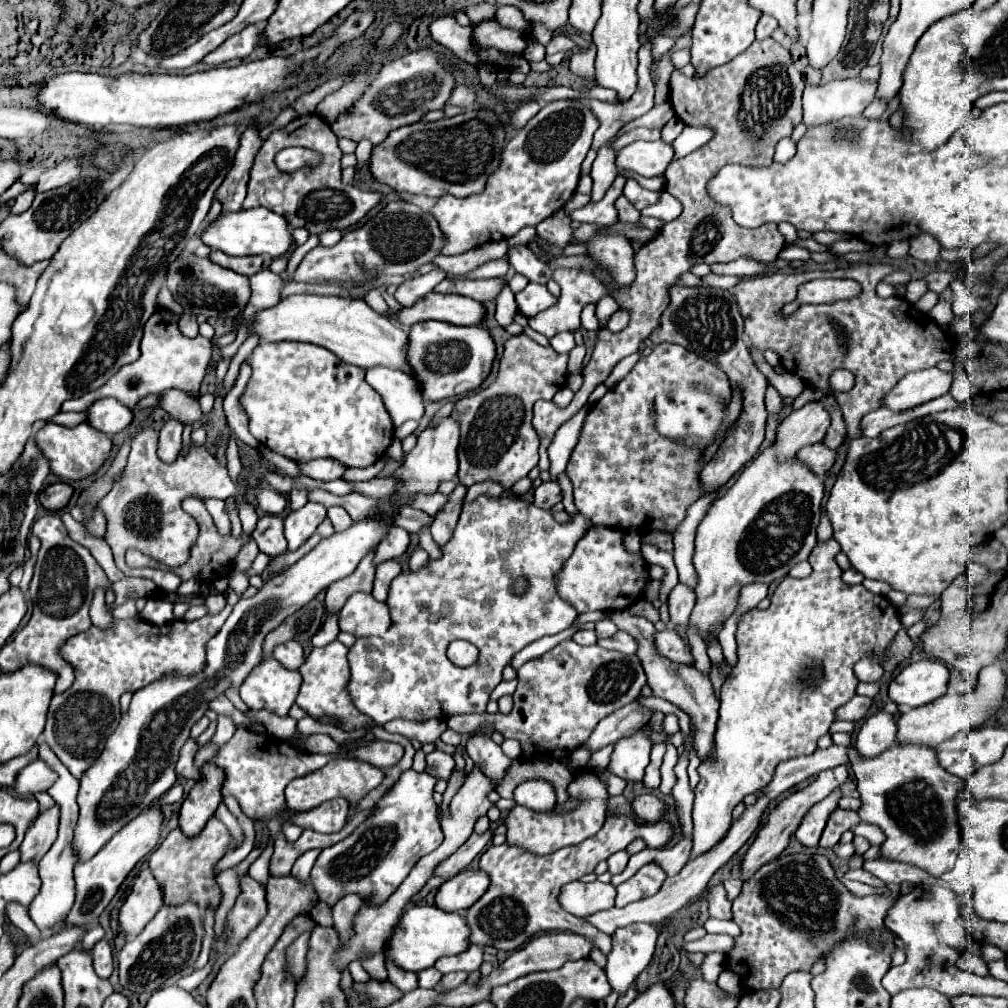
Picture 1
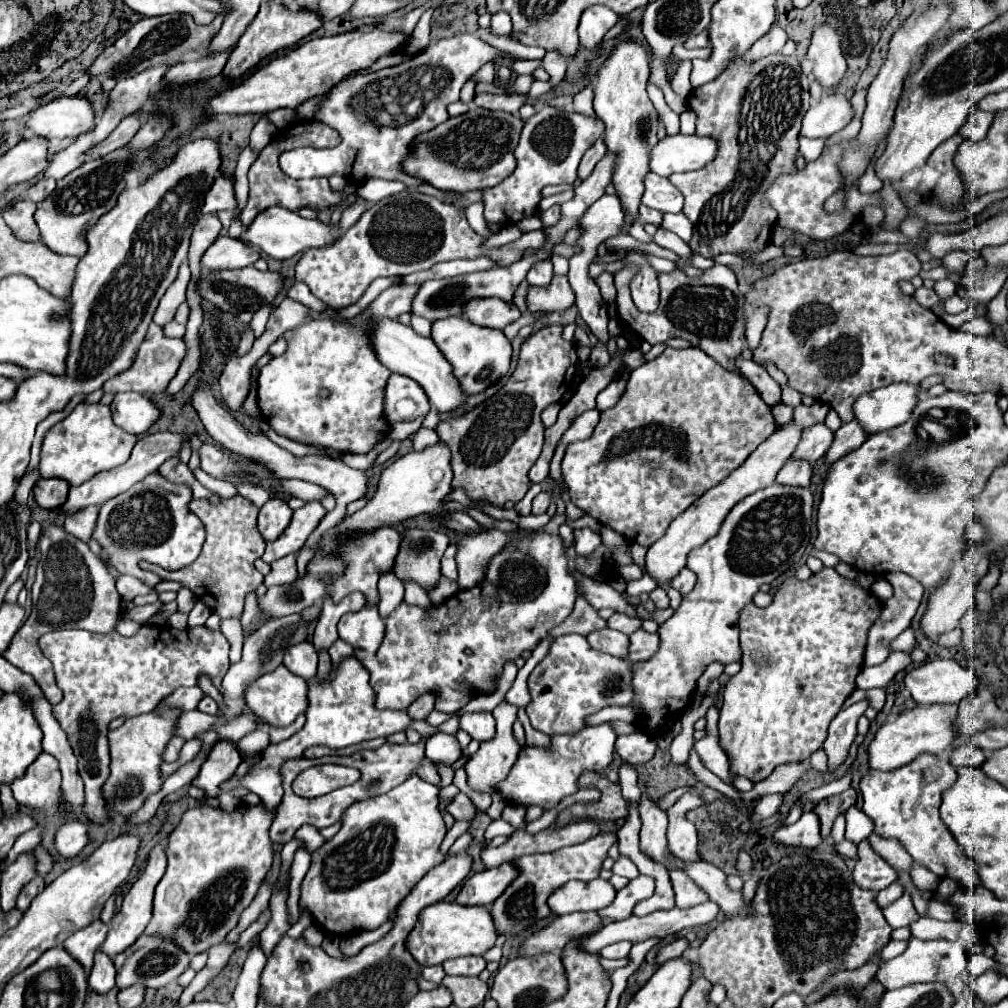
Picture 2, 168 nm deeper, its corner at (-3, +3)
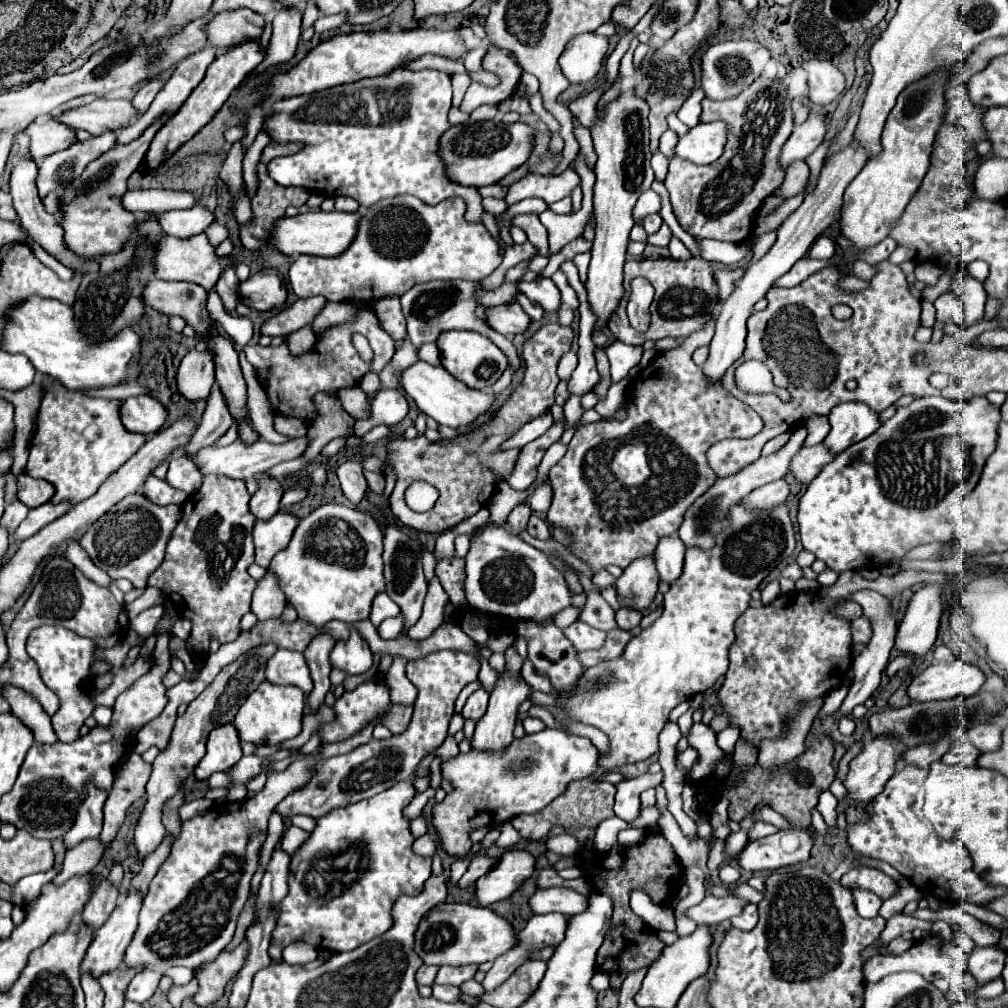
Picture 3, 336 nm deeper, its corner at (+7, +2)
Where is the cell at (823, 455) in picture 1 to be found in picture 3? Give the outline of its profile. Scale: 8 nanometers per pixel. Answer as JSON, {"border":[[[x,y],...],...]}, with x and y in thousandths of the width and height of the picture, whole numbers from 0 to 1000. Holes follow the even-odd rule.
{"border":[[[775,474],[771,478],[765,478],[765,480],[759,480],[751,486],[747,486],[743,492],[741,492],[741,498],[743,502],[747,504],[763,504],[771,498],[779,498],[783,492],[783,480]]]}

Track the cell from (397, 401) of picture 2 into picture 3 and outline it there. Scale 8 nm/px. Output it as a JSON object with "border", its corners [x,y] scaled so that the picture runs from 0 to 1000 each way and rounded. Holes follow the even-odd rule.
{"border":[[[394,386],[376,388],[368,399],[368,415],[352,421],[352,431],[360,433],[366,425],[374,421],[392,421],[398,419],[406,409],[406,401],[402,393]]]}

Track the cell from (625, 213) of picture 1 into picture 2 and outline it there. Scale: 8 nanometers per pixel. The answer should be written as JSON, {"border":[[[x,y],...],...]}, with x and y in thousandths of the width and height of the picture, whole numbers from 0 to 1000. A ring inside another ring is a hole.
{"border":[[[640,203],[634,205],[634,213],[636,213],[636,217],[638,217],[640,221],[648,221],[650,225],[654,225],[656,219],[658,219],[658,211],[656,211],[656,209],[644,207],[644,205],[640,205]]]}

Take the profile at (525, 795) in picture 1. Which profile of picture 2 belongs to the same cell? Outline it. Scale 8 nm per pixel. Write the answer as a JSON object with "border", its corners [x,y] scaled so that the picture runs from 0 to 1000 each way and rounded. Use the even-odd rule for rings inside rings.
{"border":[[[596,717],[590,721],[578,721],[568,729],[547,729],[545,743],[521,739],[505,771],[493,779],[493,787],[505,799],[533,799],[541,805],[549,803],[557,793],[574,785],[574,771],[580,765],[598,767],[604,761],[610,747],[610,733],[612,729],[606,719]]]}

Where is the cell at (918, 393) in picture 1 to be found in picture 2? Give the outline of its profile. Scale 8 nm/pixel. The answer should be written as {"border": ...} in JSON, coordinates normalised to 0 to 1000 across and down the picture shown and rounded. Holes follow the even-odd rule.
{"border":[[[882,382],[854,392],[846,412],[856,428],[866,432],[898,420],[912,396],[912,382]]]}

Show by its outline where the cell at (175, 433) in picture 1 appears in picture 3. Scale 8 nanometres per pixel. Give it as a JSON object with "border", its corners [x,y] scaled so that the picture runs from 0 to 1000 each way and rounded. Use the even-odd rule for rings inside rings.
{"border":[[[152,470],[144,476],[144,482],[142,482],[142,490],[150,496],[150,498],[156,498],[160,502],[164,500],[182,500],[186,496],[186,490],[182,486],[172,486],[172,482],[168,482],[164,476],[158,476],[154,474]]]}

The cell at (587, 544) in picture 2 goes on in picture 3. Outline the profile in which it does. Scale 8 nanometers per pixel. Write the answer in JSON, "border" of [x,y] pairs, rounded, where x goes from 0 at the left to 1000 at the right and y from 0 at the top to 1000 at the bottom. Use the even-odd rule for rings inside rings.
{"border":[[[531,510],[525,514],[523,528],[525,528],[529,534],[535,534],[535,536],[545,536],[545,534],[547,534],[543,518],[541,518],[541,516],[537,516],[537,514],[535,514],[535,512],[531,512]]]}

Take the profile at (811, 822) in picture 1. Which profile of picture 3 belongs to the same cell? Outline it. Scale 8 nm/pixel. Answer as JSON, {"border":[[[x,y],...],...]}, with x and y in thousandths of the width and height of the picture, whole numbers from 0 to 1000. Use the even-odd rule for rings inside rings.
{"border":[[[779,821],[767,829],[743,835],[733,849],[733,859],[743,865],[771,863],[803,853],[805,839],[807,831],[801,823]]]}

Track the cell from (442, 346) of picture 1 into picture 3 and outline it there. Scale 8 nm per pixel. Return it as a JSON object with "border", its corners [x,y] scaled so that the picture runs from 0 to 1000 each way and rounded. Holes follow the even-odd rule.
{"border":[[[463,327],[438,329],[436,335],[434,335],[434,345],[438,349],[439,365],[447,373],[451,373],[453,377],[457,377],[459,381],[463,381],[467,385],[485,385],[485,383],[489,383],[495,377],[495,373],[499,371],[499,367],[503,365],[501,351],[485,335],[481,335],[473,329],[463,329]]]}

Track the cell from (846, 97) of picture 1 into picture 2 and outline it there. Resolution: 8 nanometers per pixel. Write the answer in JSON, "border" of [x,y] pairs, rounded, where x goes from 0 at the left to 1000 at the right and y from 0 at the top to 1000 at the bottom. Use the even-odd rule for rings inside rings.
{"border":[[[816,94],[816,98],[801,110],[795,134],[805,138],[822,138],[826,132],[834,130],[844,116],[846,110],[838,94]]]}

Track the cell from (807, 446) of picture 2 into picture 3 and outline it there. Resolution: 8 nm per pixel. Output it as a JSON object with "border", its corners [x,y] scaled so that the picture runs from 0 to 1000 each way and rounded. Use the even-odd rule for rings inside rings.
{"border":[[[793,425],[785,431],[783,438],[767,448],[765,452],[755,452],[751,458],[743,460],[741,464],[737,464],[735,468],[727,470],[727,472],[721,472],[721,474],[713,474],[697,492],[693,492],[680,508],[680,516],[678,520],[674,522],[674,534],[678,536],[680,542],[693,542],[693,544],[703,544],[707,542],[707,532],[711,530],[711,526],[715,526],[715,522],[719,522],[719,512],[721,512],[721,506],[725,500],[731,500],[735,498],[745,486],[757,482],[759,478],[767,478],[767,476],[773,476],[777,474],[781,468],[783,468],[783,462],[785,462],[785,456],[789,454],[789,450],[797,444],[797,438],[799,438],[799,433],[801,433],[801,427],[799,425]]]}

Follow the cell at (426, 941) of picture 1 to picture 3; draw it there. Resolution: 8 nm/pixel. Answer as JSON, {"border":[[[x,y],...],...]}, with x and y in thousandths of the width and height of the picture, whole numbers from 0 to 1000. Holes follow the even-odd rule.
{"border":[[[439,895],[422,911],[418,911],[416,921],[412,925],[412,944],[420,952],[420,956],[432,958],[461,958],[461,956],[477,956],[483,952],[491,952],[495,946],[505,942],[513,931],[509,919],[493,909],[485,901],[467,899],[467,897],[451,897]]]}

